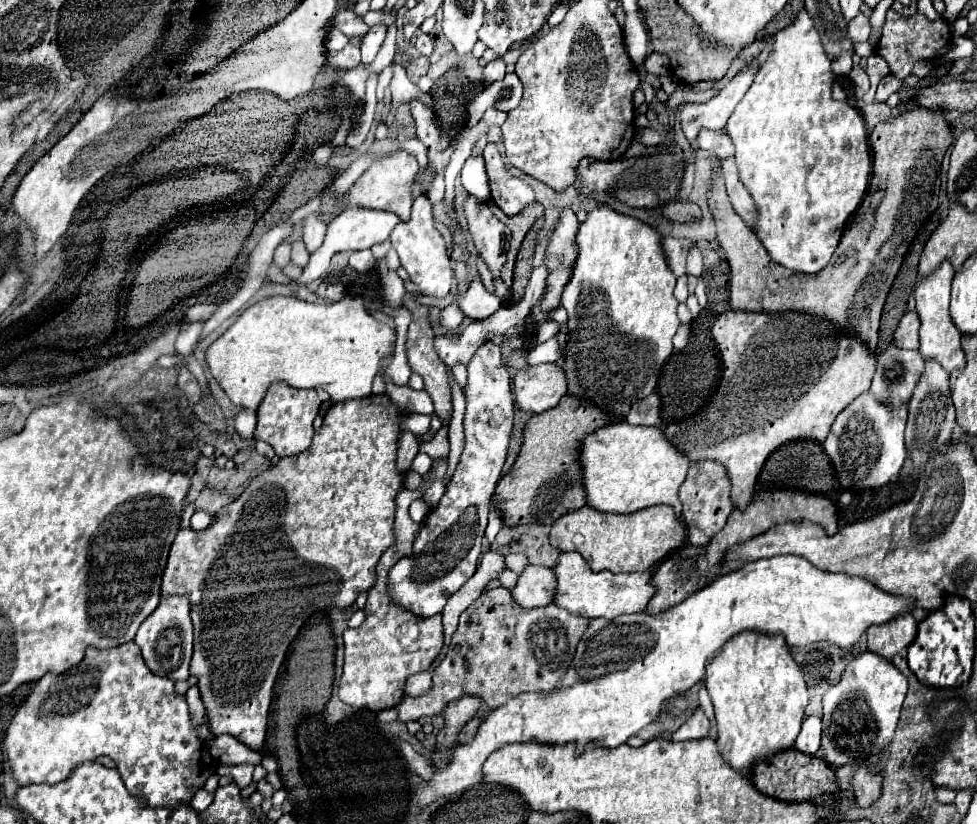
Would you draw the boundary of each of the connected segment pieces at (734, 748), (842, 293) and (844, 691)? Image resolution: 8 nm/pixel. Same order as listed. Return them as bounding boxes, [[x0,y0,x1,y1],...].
[[705,631,807,779],[709,107,955,351],[821,651,907,767]]

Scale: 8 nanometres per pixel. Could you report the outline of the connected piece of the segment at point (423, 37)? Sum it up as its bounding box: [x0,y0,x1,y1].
[415,33,433,57]

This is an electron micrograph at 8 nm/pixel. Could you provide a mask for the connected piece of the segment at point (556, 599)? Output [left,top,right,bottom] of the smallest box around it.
[553,553,653,619]

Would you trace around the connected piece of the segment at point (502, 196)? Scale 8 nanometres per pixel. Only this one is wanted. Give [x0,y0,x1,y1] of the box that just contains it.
[485,143,535,215]

